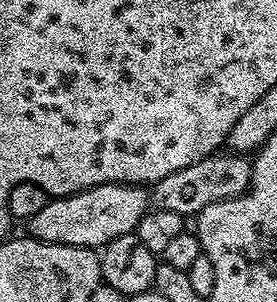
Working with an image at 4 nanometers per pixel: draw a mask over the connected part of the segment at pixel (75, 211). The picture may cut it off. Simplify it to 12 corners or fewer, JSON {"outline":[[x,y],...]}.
{"outline":[[144,186],[53,196],[27,220],[41,242],[104,248],[146,217]]}

